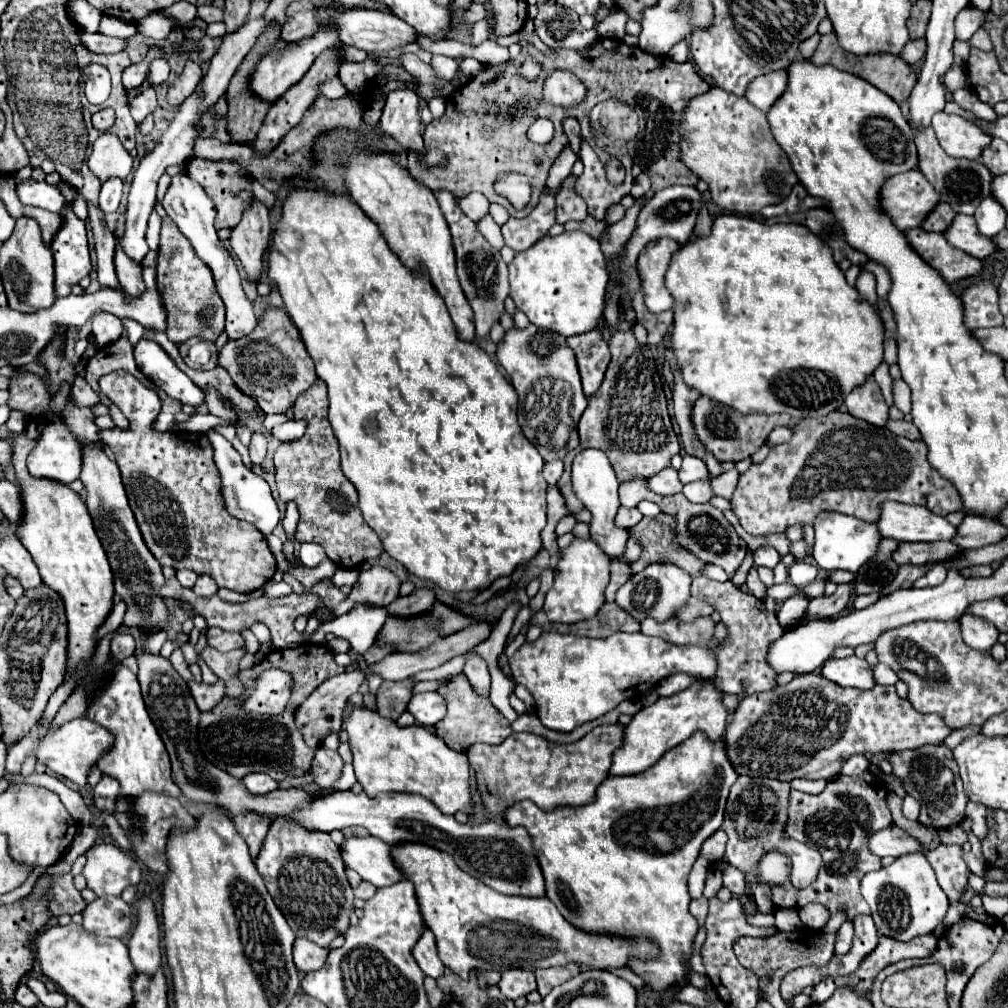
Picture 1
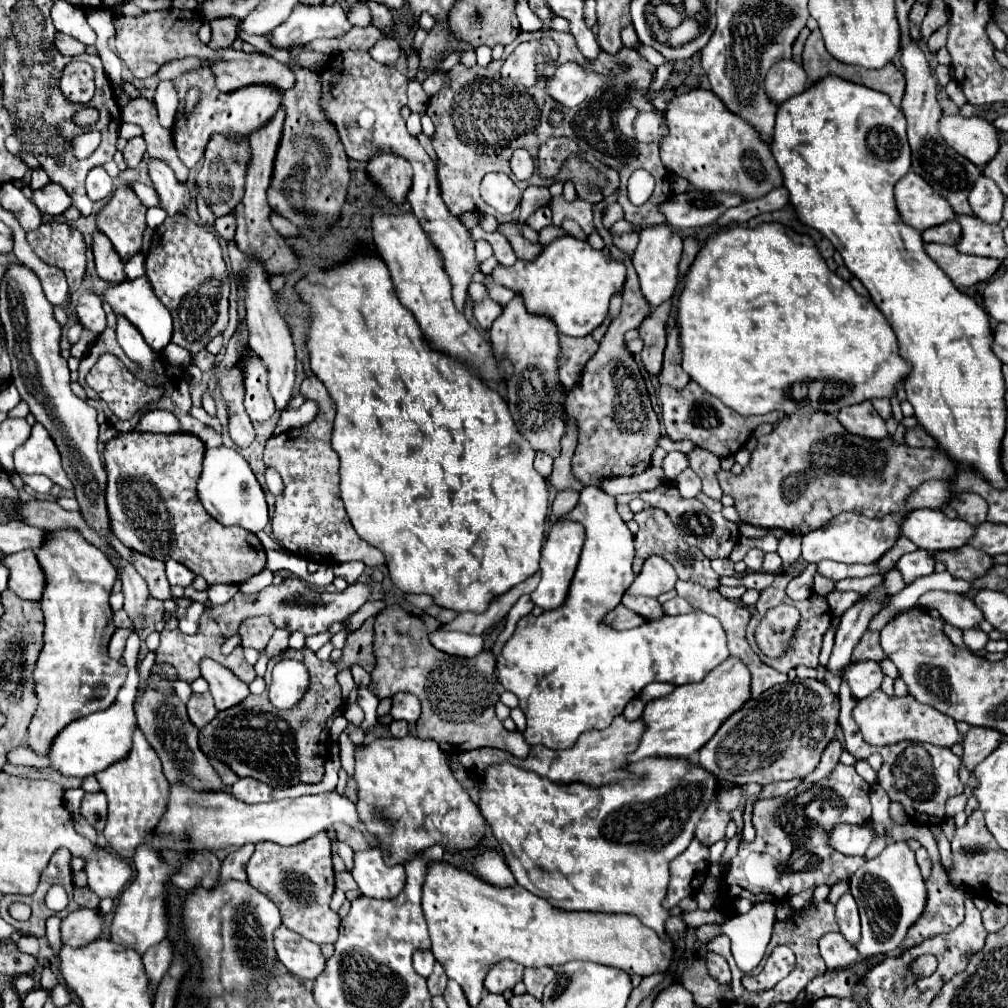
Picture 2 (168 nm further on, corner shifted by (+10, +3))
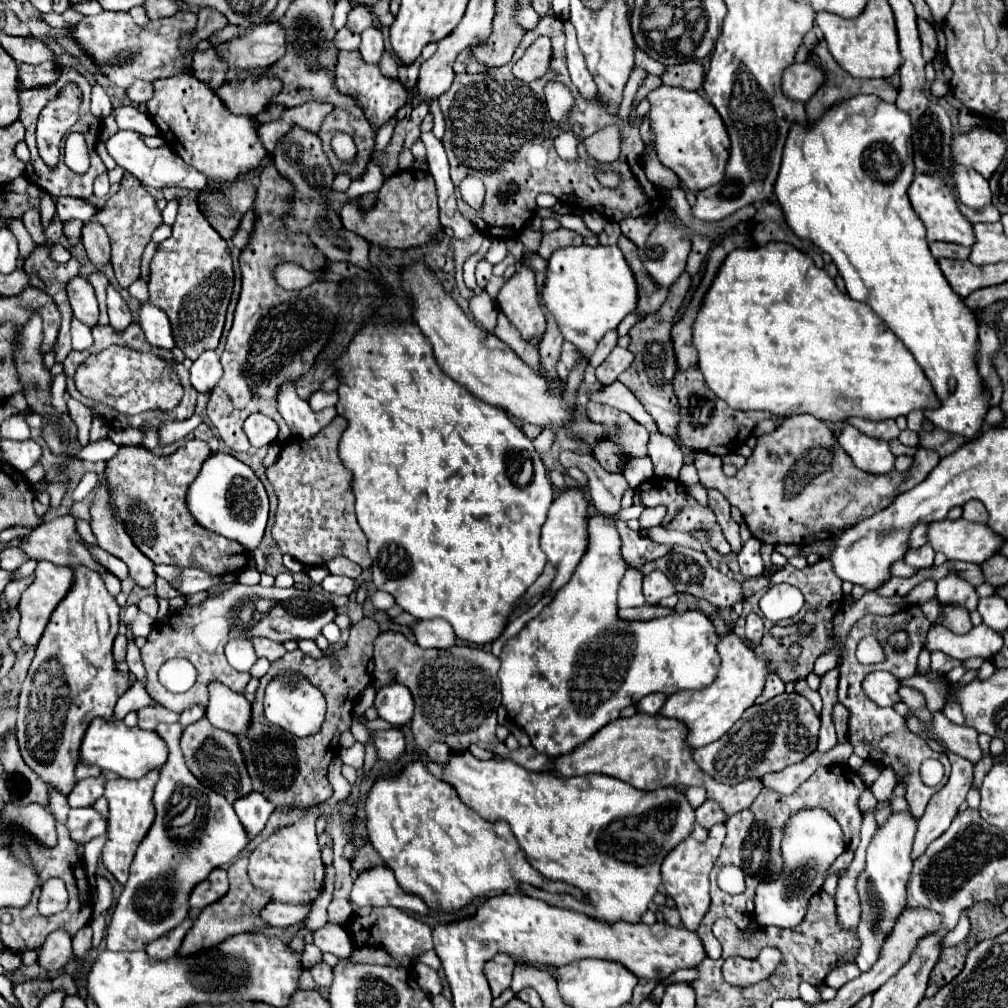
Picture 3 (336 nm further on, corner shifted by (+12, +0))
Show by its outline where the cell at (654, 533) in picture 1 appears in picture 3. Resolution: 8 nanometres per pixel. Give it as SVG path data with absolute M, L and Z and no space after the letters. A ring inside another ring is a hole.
M675 546L671 550L671 570L669 570L669 558L659 558L659 560L653 560L653 562L647 562L641 572L643 574L649 574L651 570L663 570L671 582L679 582L679 590L677 594L691 594L693 598L701 598L701 600L707 600L709 604L713 606L719 606L719 608L733 608L735 602L743 602L743 592L741 592L741 582L735 580L735 578L729 578L725 574L721 574L719 570L715 570L707 556L699 550L691 550L691 548L679 548Z

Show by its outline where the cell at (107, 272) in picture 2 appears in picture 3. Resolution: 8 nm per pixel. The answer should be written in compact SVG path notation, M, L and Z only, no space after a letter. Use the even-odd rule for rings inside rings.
M85 222L83 224L81 242L83 242L87 256L95 268L103 268L105 264L109 264L109 258L111 258L109 236L105 234L105 228L99 222Z

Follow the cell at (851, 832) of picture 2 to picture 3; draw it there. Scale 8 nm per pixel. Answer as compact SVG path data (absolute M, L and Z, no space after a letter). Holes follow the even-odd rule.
M805 808L795 812L783 830L781 874L767 884L757 886L755 892L755 920L759 926L793 928L805 918L809 900L821 890L829 866L845 850L845 838L835 818L823 808Z

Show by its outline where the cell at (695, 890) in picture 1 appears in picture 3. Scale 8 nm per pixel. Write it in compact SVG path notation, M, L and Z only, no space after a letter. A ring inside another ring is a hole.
M713 826L709 830L709 838L711 842L697 842L693 838L685 838L683 842L679 842L663 860L661 864L661 880L663 886L667 890L667 894L675 900L675 908L681 914L681 922L687 930L697 930L703 916L709 910L711 898L709 898L709 872L719 856L719 850L723 846L723 838L725 838L725 826Z

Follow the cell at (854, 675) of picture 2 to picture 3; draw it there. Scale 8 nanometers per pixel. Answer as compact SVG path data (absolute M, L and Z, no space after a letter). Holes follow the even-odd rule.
M873 672L863 682L865 694L879 706L895 706L901 702L897 694L899 686L899 680L891 672Z

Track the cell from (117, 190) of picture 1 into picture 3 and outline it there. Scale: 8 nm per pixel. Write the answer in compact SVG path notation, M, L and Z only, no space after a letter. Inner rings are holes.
M103 172L101 176L95 178L95 196L103 198L103 196L107 196L107 192L109 192L109 176L107 176L107 172Z

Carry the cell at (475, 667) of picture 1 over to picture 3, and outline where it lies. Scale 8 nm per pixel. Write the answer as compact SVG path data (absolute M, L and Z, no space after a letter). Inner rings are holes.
M441 618L417 620L411 626L411 632L415 634L415 642L421 648L447 648L447 646L457 644L453 628L449 626L449 622Z

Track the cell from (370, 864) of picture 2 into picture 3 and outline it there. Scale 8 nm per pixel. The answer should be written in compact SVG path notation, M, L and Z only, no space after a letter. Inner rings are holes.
M377 866L359 874L351 890L351 900L357 906L397 906L405 912L419 916L431 914L421 898L407 894L397 884L395 874L385 866Z

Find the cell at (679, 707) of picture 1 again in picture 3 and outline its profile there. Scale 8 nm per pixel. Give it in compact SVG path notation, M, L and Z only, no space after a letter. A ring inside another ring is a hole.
M733 630L719 638L717 654L721 658L721 666L715 676L715 682L711 686L707 686L705 690L675 692L673 696L667 698L665 706L659 712L663 716L677 718L687 724L687 728L689 728L687 744L691 748L701 748L701 746L707 746L707 744L719 740L741 718L741 714L749 706L755 704L755 698L761 694L761 690L765 686L765 678L771 672L769 658L757 656L753 652L753 648L747 642L743 642Z

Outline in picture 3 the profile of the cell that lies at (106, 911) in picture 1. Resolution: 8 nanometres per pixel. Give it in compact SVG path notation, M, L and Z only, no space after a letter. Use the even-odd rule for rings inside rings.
M55 930L45 938L41 952L39 952L39 966L47 972L57 972L61 970L67 960L73 956L73 946L71 946L71 936L65 930Z

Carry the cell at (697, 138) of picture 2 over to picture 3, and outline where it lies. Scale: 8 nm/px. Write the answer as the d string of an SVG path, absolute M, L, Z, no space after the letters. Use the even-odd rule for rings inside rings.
M665 84L651 90L647 100L651 104L647 116L655 132L655 148L661 164L673 170L691 192L701 192L721 182L729 160L729 136L717 110L697 92Z

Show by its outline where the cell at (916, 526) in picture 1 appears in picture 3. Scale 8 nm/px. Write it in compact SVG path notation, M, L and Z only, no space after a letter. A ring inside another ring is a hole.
M941 520L929 524L929 544L935 552L943 552L949 560L981 564L997 554L1005 542L987 524L959 520Z

